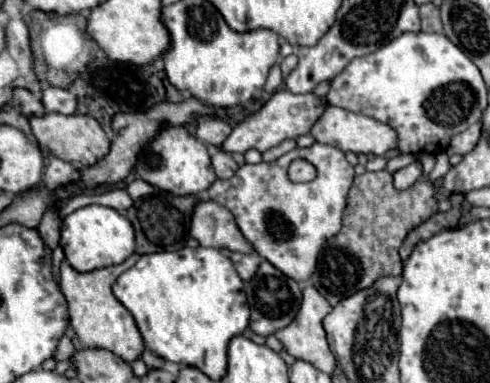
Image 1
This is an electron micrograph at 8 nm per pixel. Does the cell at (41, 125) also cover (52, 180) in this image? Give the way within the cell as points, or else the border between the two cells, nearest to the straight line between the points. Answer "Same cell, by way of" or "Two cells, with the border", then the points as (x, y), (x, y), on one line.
Two cells, with the border (50, 155), (55, 155), (57, 156), (57, 158), (60, 158), (65, 162), (70, 162), (71, 164), (79, 166)

